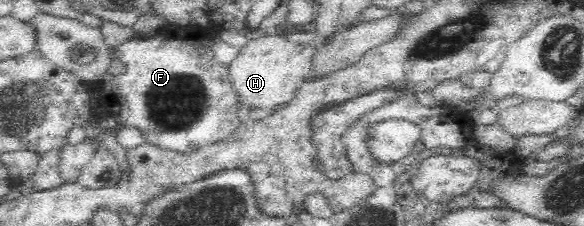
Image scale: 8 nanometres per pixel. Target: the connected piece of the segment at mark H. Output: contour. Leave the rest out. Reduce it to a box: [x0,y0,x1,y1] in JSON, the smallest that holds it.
[227,31,319,111]

